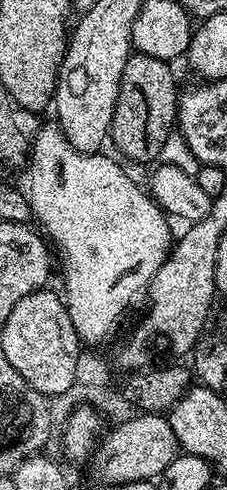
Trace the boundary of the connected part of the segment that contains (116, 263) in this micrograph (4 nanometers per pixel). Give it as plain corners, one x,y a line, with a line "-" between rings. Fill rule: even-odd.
49,123
37,131
36,138
31,138
30,160
26,165
26,196
32,217
48,228
51,244
55,248
57,245
64,256
62,296
68,306
70,323
74,323
74,331
88,347
102,344
115,331
132,296
147,290
149,281
158,267
162,267
174,244
174,233
172,237
172,229
168,226
170,221
164,210
124,174
125,166
119,160
111,161
100,156
99,152
79,153
72,148
59,125

